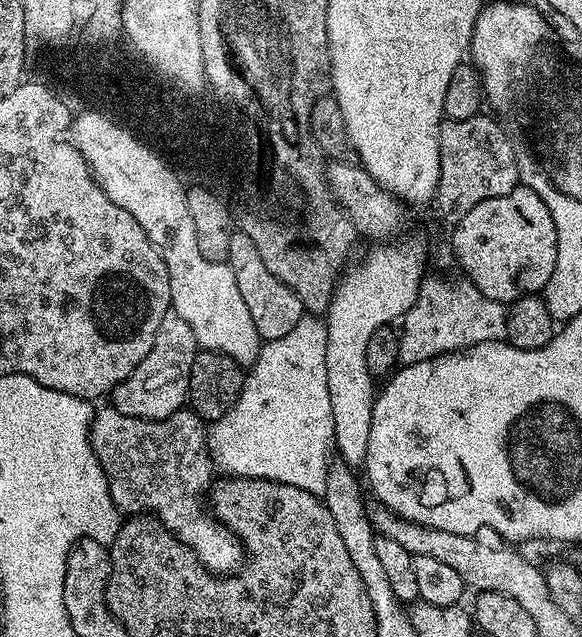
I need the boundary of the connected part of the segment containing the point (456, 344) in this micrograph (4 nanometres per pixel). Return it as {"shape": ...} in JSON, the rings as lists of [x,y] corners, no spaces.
{"shape":[[[429,275],[420,285],[419,296],[414,306],[402,318],[404,329],[399,329],[400,359],[401,365],[432,360],[435,356],[441,356],[443,352],[471,348],[474,344],[484,344],[488,340],[500,340],[505,335],[507,307],[496,299],[486,298],[472,280],[459,278],[460,280],[446,280],[440,276]]]}

